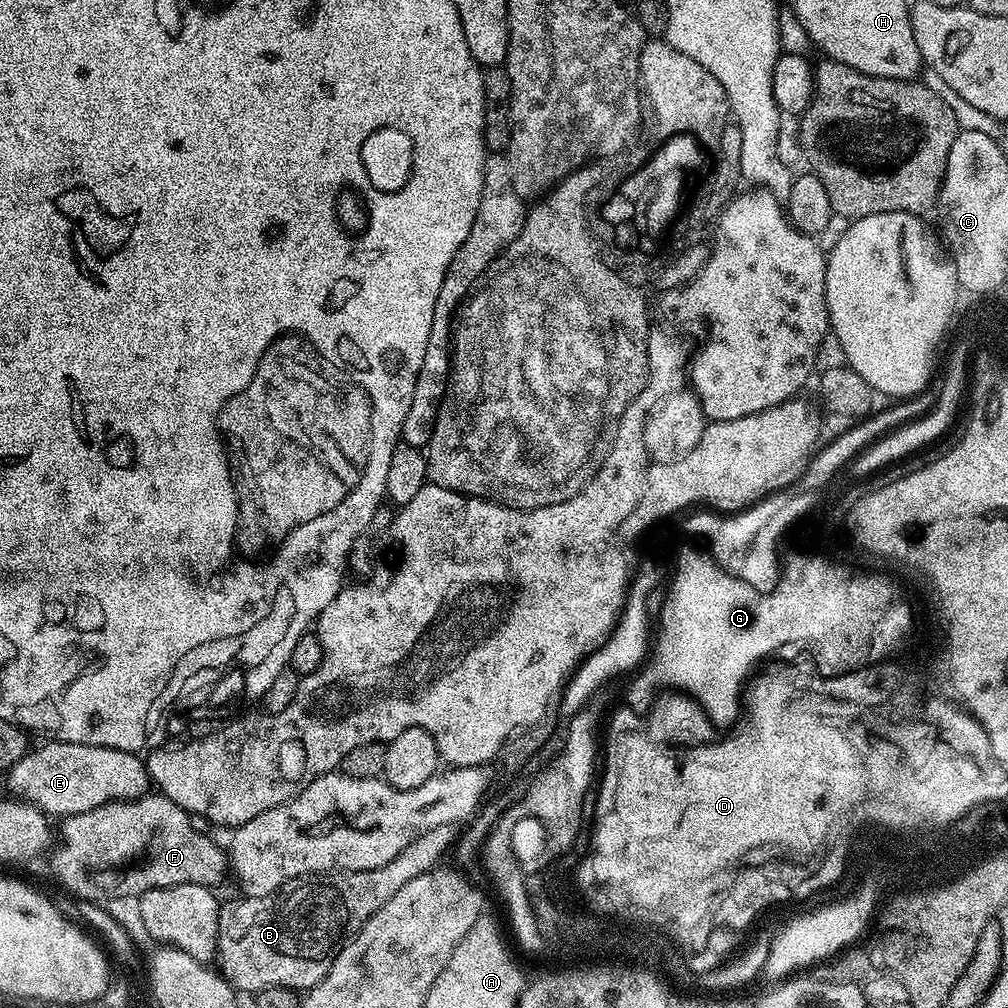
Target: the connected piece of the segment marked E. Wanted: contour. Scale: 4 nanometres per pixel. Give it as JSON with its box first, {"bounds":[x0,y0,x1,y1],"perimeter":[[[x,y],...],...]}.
{"bounds":[6,740,149,817],"perimeter":[[[65,740],[44,743],[48,744],[29,750],[8,769],[6,777],[13,797],[32,804],[49,817],[77,816],[79,812],[94,810],[111,800],[136,800],[149,795],[148,765],[135,752],[71,744]]]}

